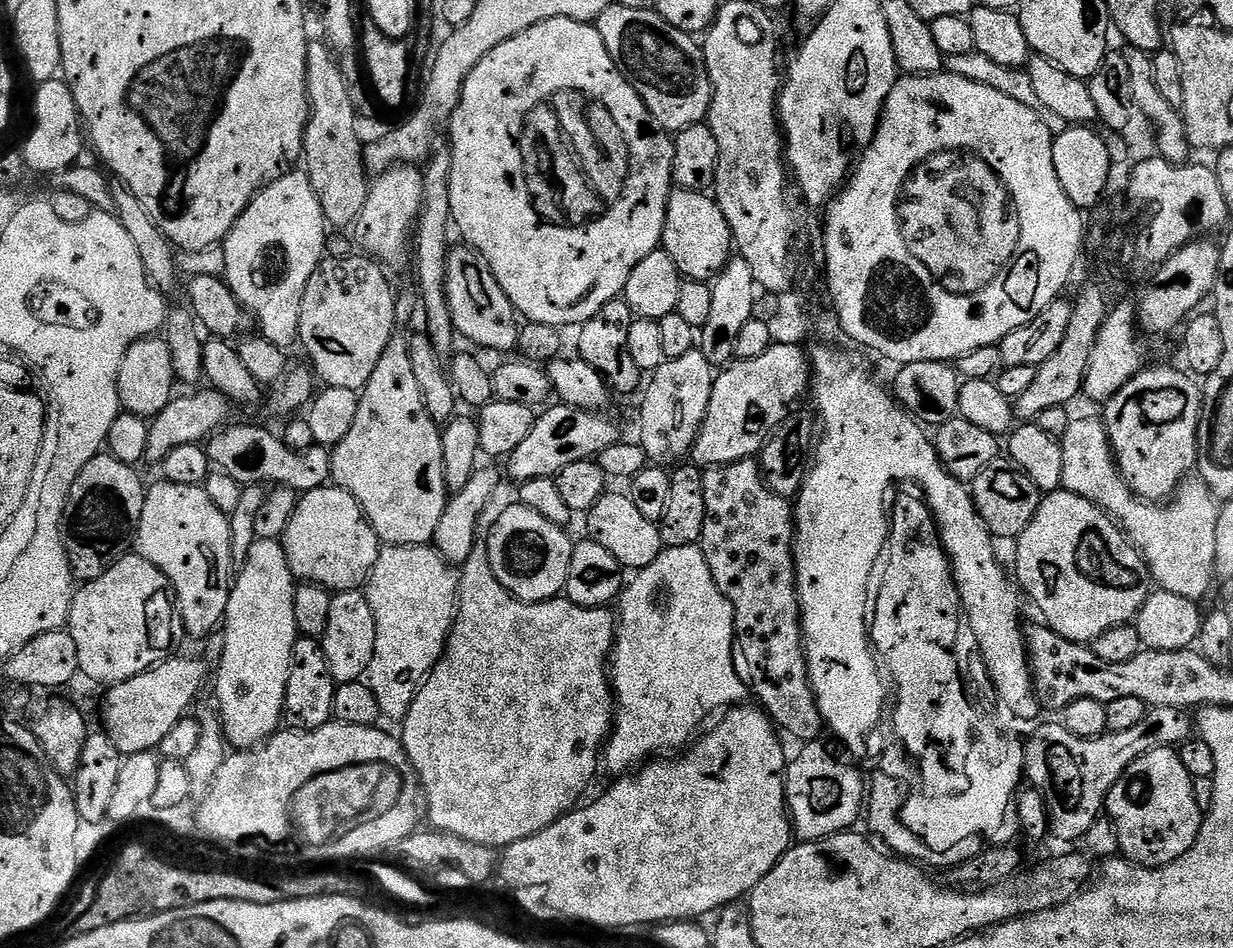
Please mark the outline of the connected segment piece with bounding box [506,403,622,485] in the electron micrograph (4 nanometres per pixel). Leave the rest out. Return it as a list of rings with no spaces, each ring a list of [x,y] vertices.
[[[557,403],[549,412],[541,411],[536,417],[534,430],[526,437],[526,442],[518,446],[507,457],[508,476],[517,485],[530,482],[534,478],[556,477],[570,462],[582,462],[599,457],[602,450],[621,443],[620,428],[600,412],[588,412],[584,408],[571,408],[568,404]]]

